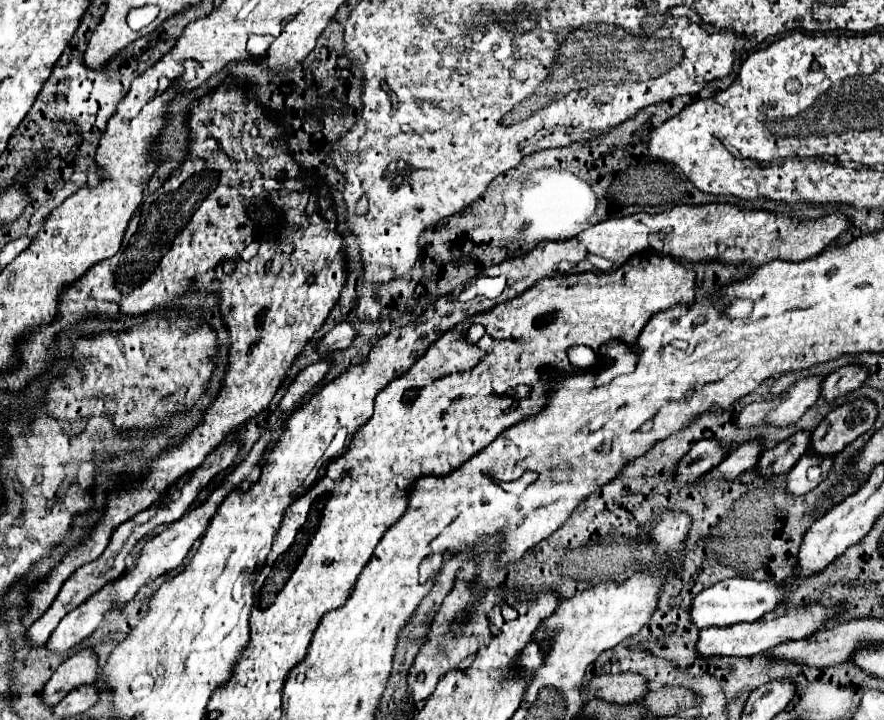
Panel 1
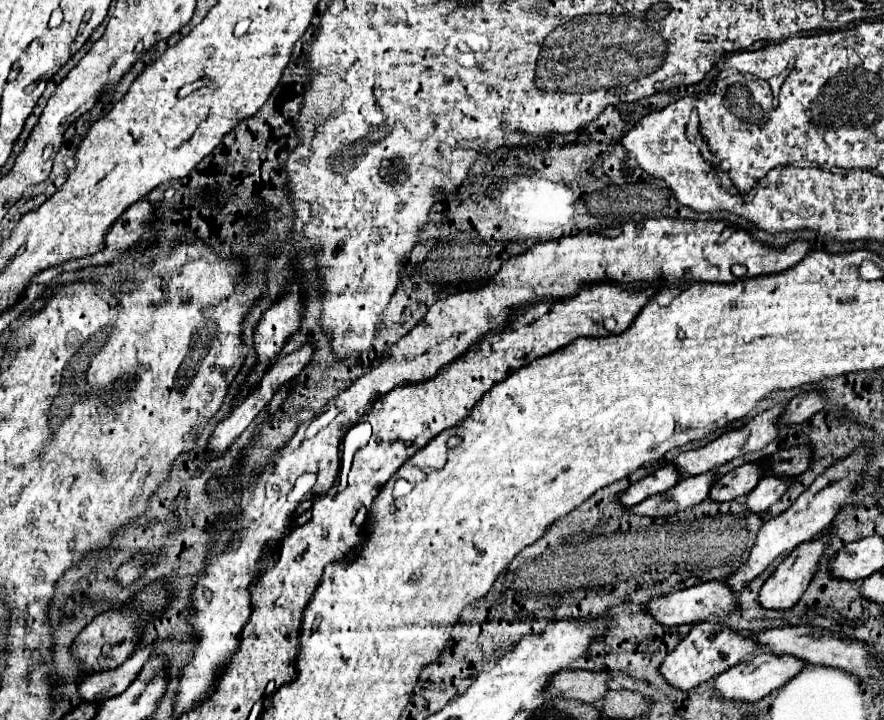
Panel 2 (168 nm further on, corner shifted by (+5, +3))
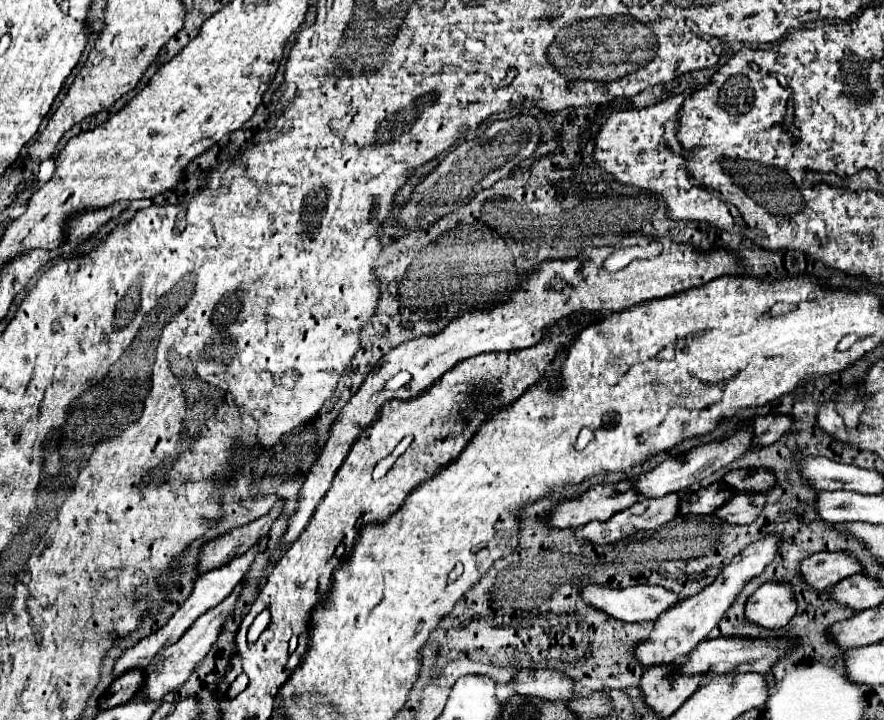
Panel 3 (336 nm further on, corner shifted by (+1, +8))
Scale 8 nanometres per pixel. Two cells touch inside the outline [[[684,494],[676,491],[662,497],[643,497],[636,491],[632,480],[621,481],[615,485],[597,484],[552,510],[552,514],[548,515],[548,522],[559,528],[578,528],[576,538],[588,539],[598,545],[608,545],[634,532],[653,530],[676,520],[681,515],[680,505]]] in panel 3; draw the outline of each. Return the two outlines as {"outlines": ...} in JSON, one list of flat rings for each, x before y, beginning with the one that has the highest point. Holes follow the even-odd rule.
{"outlines":[[[632,480,615,485,597,484,552,510,552,514,548,515,548,522,559,528,578,528,591,521,606,521,613,514,640,502,642,497]],[[676,491,668,493,668,495,662,495,662,497,642,497,640,502,613,514,606,521,591,521,585,526,578,527,576,538,588,539,598,545,608,545,624,539,624,537,634,534,634,532,659,528,660,525,676,520,676,517,681,515,680,505,682,499,684,499,684,494,684,492]]]}

